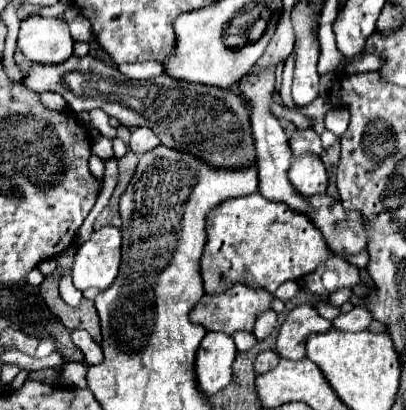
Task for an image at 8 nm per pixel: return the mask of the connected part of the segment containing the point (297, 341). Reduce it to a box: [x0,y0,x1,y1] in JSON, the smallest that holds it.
[277,305,333,361]

